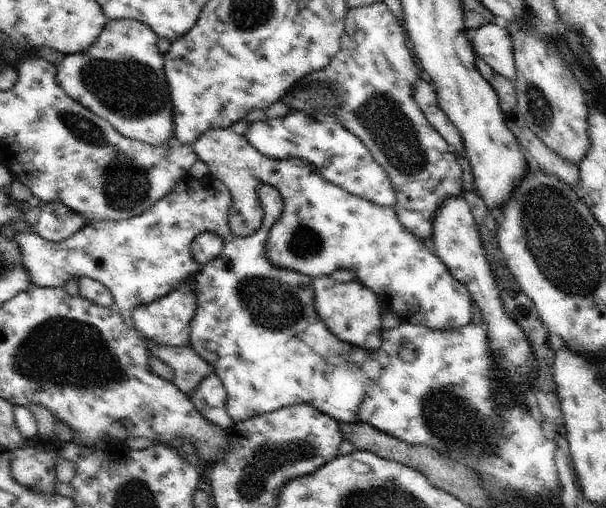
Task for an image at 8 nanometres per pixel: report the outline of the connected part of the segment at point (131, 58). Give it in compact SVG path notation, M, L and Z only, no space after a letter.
M109 18L103 32L89 50L66 55L61 62L55 64L59 86L69 98L75 99L75 102L82 104L93 114L104 118L121 136L153 146L173 145L173 105L164 70L164 55L159 53L157 42L159 37L144 22Z

